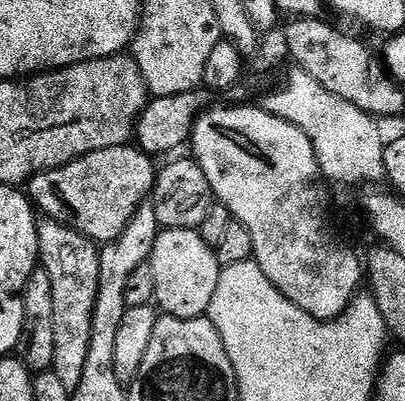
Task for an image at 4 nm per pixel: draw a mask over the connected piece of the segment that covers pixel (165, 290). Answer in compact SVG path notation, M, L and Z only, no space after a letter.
M168 228L160 231L149 263L153 266L154 303L160 313L182 320L207 316L207 308L213 302L213 290L217 290L221 265L216 249L204 242L196 229Z

